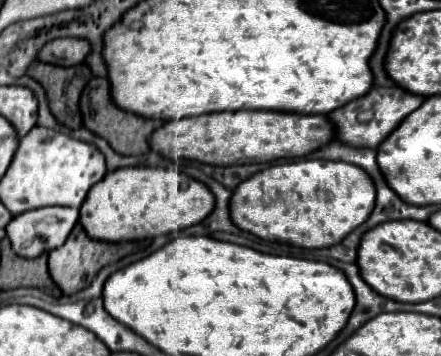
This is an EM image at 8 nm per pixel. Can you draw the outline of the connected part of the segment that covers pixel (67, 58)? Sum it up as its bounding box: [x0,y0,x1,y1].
[37,37,89,67]

